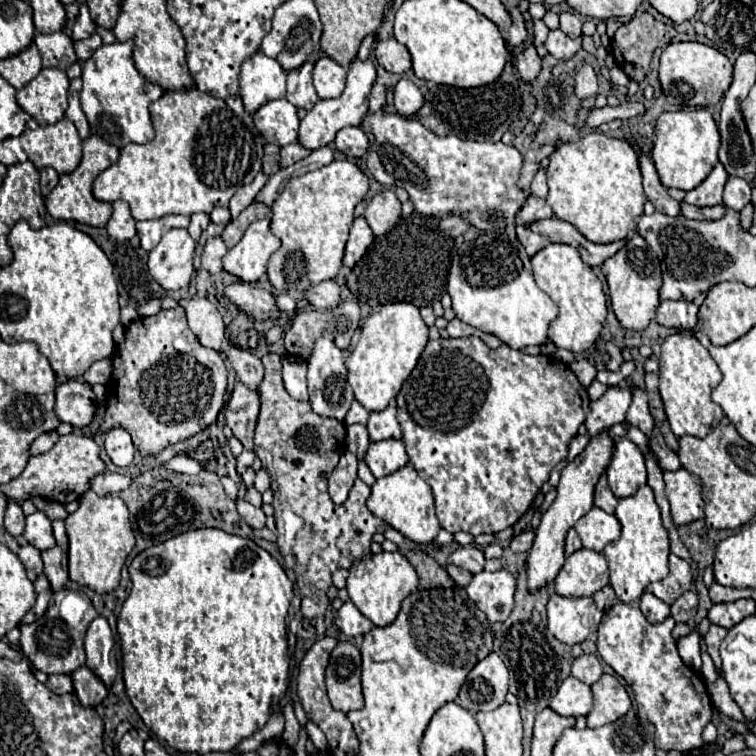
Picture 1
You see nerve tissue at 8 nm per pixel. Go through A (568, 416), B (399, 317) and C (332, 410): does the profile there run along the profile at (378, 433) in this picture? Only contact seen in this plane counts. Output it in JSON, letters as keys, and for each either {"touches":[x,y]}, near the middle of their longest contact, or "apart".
{"A":{"touches":[397,420]},"B":{"touches":[383,408]},"C":"apart"}

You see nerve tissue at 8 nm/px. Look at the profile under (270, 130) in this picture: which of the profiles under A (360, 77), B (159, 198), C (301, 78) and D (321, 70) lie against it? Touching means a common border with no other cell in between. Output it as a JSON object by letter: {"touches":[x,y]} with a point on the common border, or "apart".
{"A":{"touches":[297,132]},"B":{"touches":[257,129]},"C":{"touches":[290,103]},"D":"apart"}

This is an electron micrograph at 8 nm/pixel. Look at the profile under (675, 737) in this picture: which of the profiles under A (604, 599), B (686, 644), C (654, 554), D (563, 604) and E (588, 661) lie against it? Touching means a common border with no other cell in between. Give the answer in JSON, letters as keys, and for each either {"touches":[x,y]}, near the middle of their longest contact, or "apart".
{"A":{"touches":[611,606]},"B":{"touches":[683,660]},"C":{"touches":[627,602]},"D":{"touches":[599,623]},"E":{"touches":[599,657]}}

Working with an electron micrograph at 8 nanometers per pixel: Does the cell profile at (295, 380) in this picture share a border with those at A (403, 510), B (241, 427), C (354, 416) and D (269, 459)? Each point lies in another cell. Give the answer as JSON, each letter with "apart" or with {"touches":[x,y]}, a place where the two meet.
{"A":"apart","B":"apart","C":"apart","D":{"touches":[284,384]}}

